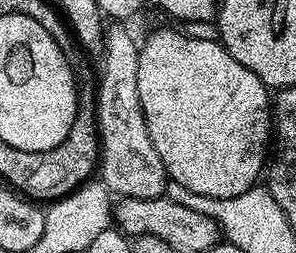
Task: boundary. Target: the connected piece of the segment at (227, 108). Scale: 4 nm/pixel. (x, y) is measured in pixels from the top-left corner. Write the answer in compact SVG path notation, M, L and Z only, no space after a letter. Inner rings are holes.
M160 28L148 36L148 41L139 45L138 58L138 98L142 102L142 110L146 118L146 126L150 130L150 142L154 142L154 150L158 150L158 158L162 158L162 166L171 183L186 186L193 197L204 196L205 201L234 198L238 194L246 194L246 190L257 187L259 178L266 168L270 156L270 137L274 132L274 108L270 103L270 90L254 74L254 70L246 70L242 62L234 62L234 58L224 48L224 45L212 40L202 41L199 38L188 37L184 30L175 32L172 28Z

